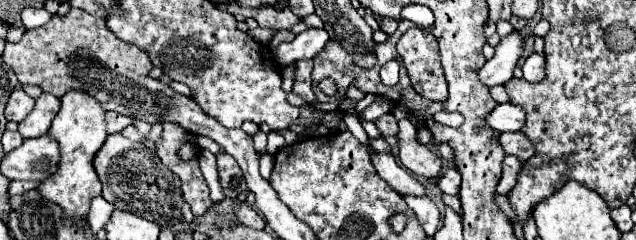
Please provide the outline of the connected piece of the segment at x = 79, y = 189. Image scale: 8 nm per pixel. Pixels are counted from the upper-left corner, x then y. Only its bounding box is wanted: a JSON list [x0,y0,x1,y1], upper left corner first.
[36,91,106,217]

